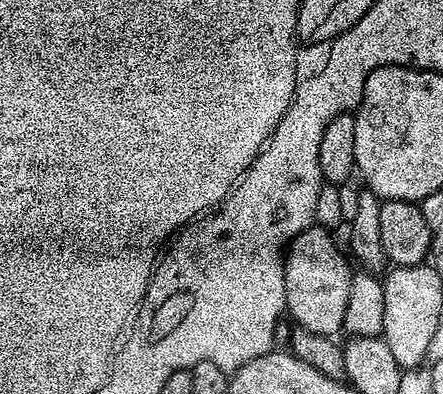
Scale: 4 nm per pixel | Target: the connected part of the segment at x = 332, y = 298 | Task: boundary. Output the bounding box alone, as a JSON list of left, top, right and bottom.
[284,225,351,336]

